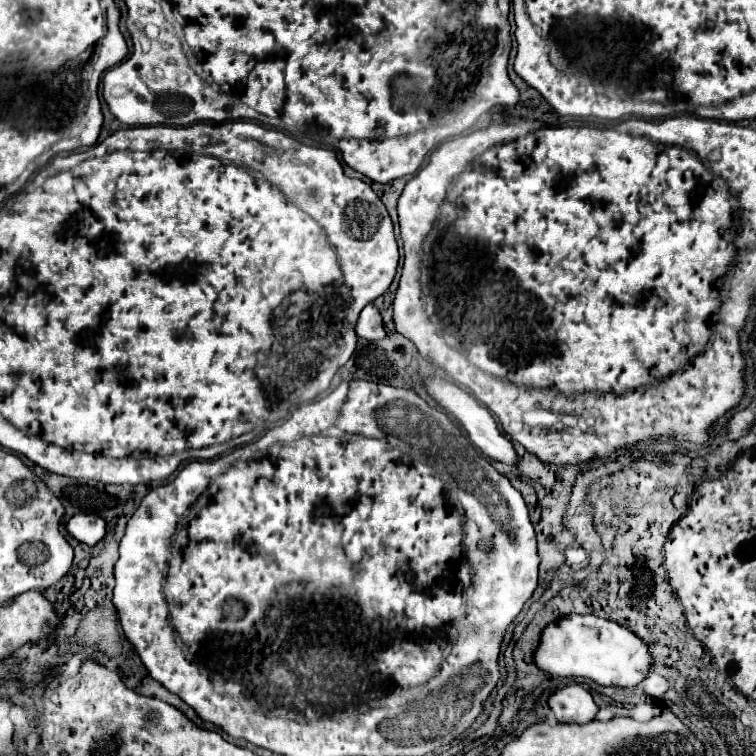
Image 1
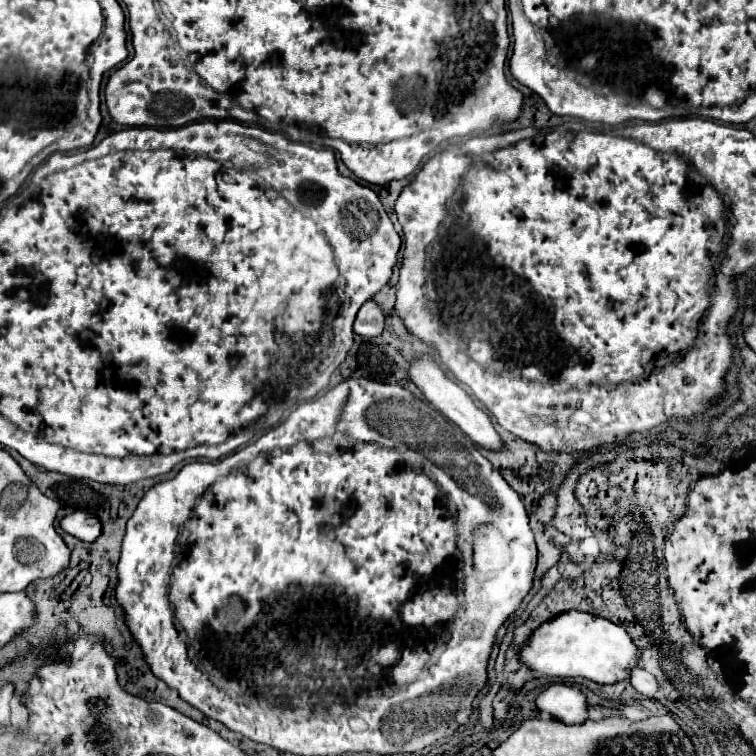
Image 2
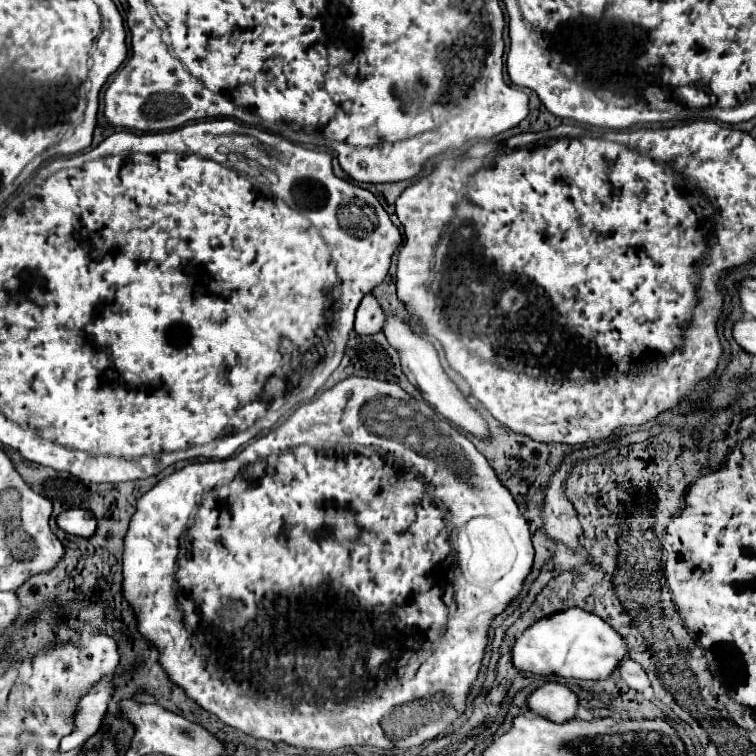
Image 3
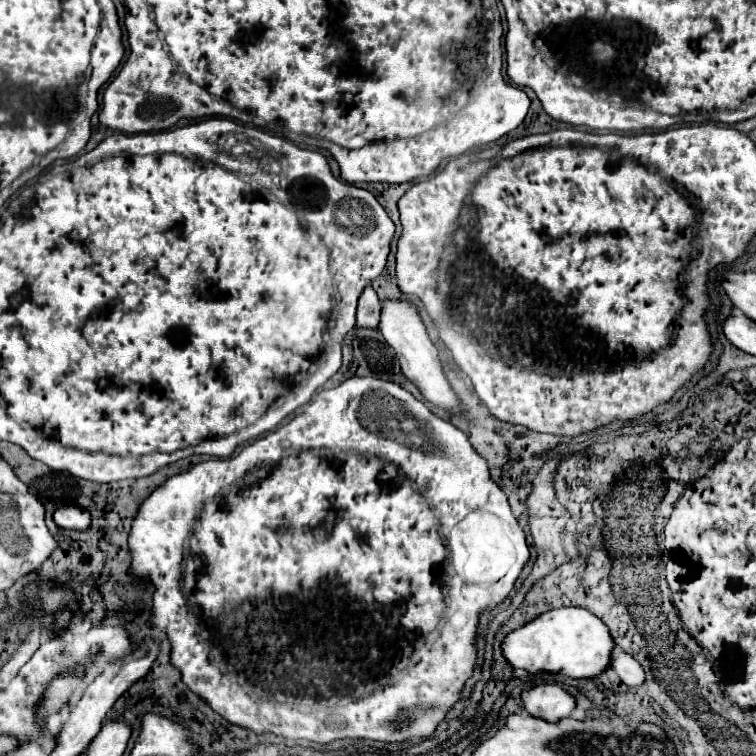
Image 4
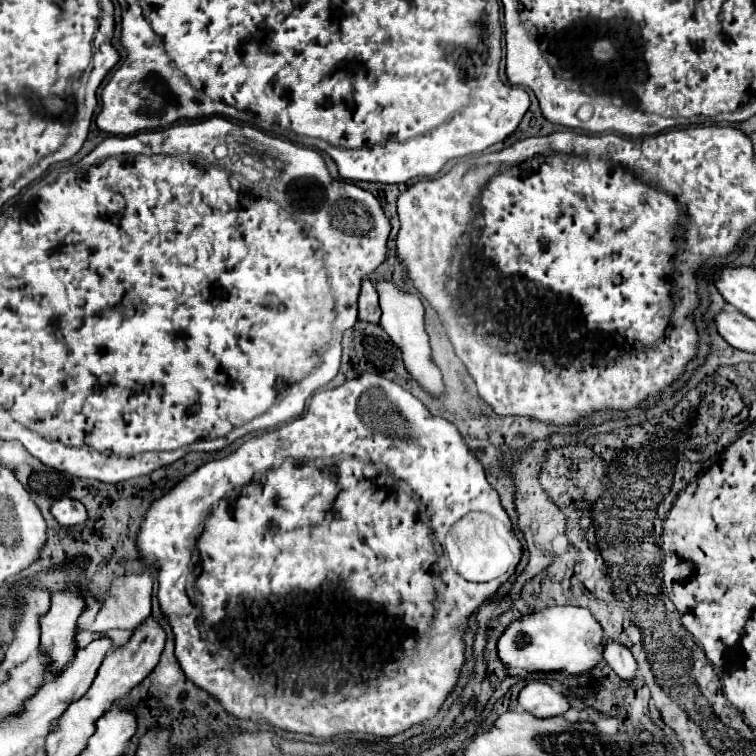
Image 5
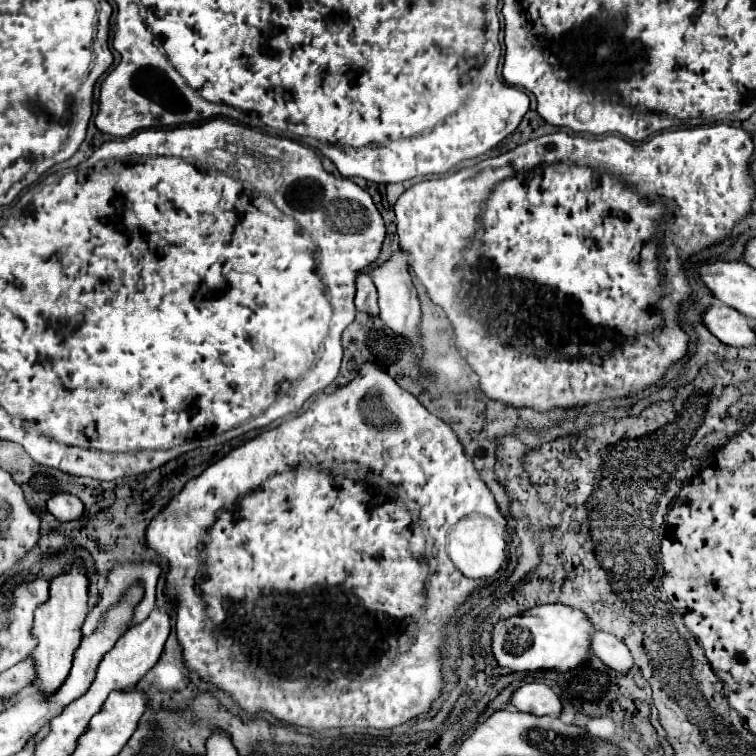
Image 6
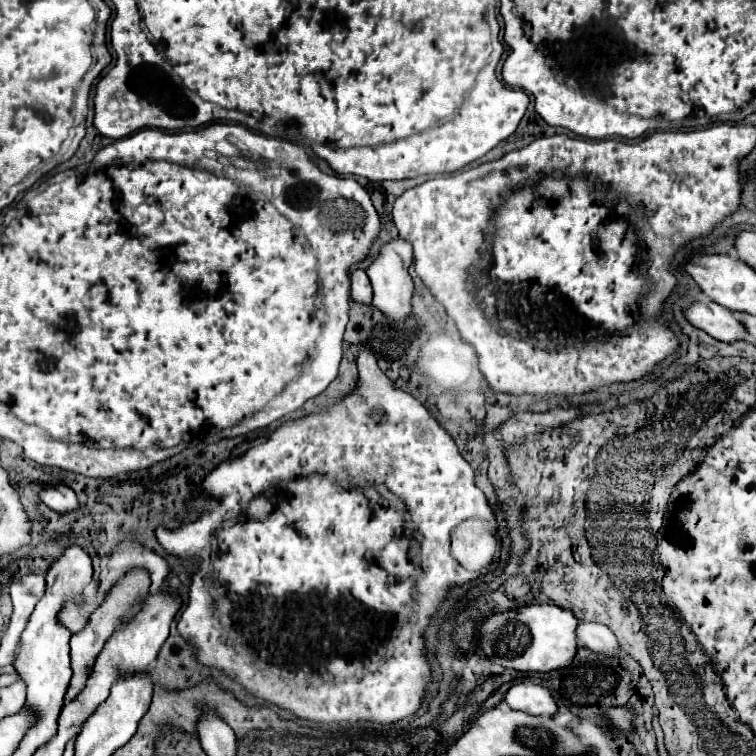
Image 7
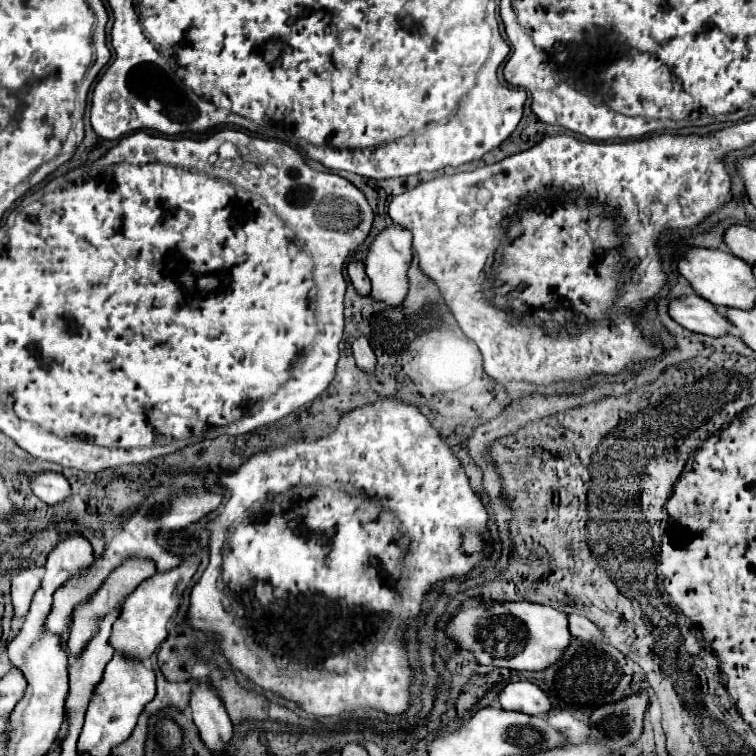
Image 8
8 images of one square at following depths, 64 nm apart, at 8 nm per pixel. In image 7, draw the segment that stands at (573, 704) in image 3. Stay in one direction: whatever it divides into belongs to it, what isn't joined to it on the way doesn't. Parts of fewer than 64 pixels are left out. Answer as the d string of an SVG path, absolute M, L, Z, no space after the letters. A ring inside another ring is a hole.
M520 682L520 684L512 686L506 692L504 702L512 710L522 710L522 712L528 712L534 716L552 716L558 710L550 690L546 686L538 686L538 684L530 684L530 682Z

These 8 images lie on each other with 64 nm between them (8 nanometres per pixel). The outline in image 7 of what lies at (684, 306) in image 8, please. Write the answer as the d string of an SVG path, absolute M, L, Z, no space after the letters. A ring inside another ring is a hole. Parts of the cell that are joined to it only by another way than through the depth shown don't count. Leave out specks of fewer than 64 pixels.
M696 302L686 312L686 318L712 338L722 342L746 340L746 328L742 320L728 308L716 302Z

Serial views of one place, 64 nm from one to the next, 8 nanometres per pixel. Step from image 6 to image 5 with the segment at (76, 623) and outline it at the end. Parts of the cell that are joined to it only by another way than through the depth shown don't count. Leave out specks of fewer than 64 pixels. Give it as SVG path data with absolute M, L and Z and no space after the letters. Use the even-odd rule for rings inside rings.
M64 590L52 596L50 612L40 620L42 646L52 652L52 674L64 668L72 656L72 636L76 634L76 620L84 610L84 600L78 590Z

